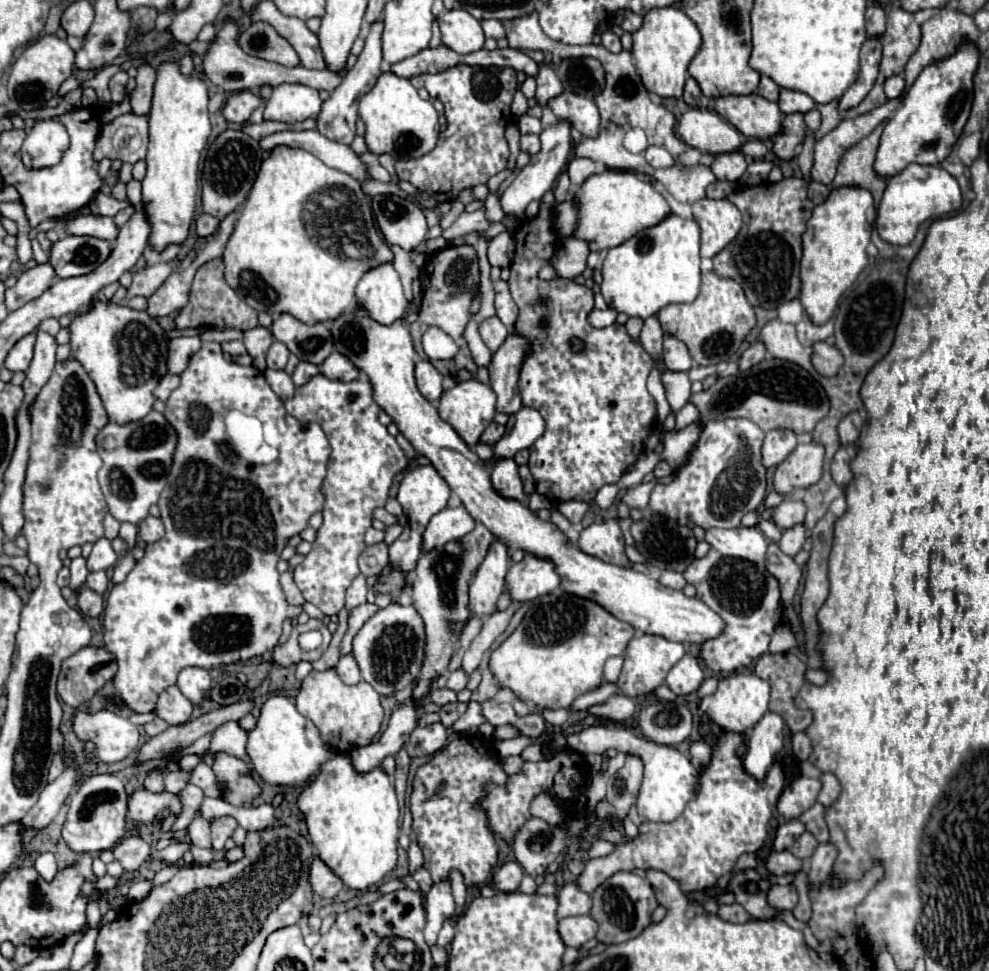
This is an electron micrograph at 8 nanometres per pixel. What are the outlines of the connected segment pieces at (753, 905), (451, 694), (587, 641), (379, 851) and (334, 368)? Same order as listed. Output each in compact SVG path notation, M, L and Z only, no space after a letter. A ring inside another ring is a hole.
M744 870L736 874L730 882L730 890L736 896L736 902L746 908L746 912L756 920L772 920L780 912L768 904L770 882L762 878L756 870Z
M434 688L434 690L430 692L430 698L432 698L432 702L444 706L444 704L456 702L456 692L454 692L454 690L446 690L446 688Z
M558 588L542 596L540 606L532 606L520 626L492 652L490 670L500 686L508 686L524 702L534 702L538 708L570 708L578 696L596 690L602 684L604 662L615 656L624 658L634 634L636 630L630 624L620 622L594 600L586 600Z
M336 754L322 764L320 774L302 790L296 804L306 818L318 856L348 888L370 888L396 866L400 810L390 776L380 766L362 774L354 768L350 756Z
M332 352L320 366L320 372L330 378L330 380L342 380L342 382L352 382L360 376L360 372L352 366L352 362L348 362L348 358L344 358L338 352Z

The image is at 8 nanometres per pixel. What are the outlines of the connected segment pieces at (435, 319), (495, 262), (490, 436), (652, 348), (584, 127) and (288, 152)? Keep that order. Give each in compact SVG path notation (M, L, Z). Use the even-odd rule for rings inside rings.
M446 246L444 250L440 250L438 254L428 258L428 262L424 264L424 268L420 272L420 282L424 286L424 300L422 300L422 308L418 312L418 320L414 324L410 324L410 334L414 338L416 352L420 356L424 356L422 346L420 346L420 338L426 332L426 328L438 326L446 334L450 334L452 340L460 348L460 356L456 356L456 358L452 358L448 362L434 362L438 372L444 374L444 376L454 376L460 368L470 368L474 372L476 366L472 364L470 350L468 350L468 346L464 342L464 328L466 328L466 324L470 320L470 312L468 312L470 300L478 292L478 282L480 282L476 250L472 246Z
M500 232L500 236L490 240L490 244L488 244L488 260L490 260L492 266L506 268L506 266L512 264L514 250L516 250L516 244L514 244L512 234Z
M490 422L488 428L482 434L482 440L488 442L488 444L494 444L496 440L502 438L502 434L504 434L504 426L502 424L496 424L496 422Z
M650 316L644 320L644 328L640 332L640 342L648 350L648 354L654 358L654 362L662 362L662 326L656 316Z
M562 92L548 102L550 110L560 118L568 120L582 136L596 136L600 130L600 114L596 104L580 94Z
M280 146L270 152L270 156L262 162L258 178L248 194L248 200L242 206L242 214L238 224L226 244L224 250L224 278L228 286L254 310L268 312L272 316L288 312L300 322L324 322L338 318L356 304L354 288L360 280L360 274L368 270L368 266L378 266L380 262L390 262L394 252L380 236L374 226L370 198L360 190L360 182L352 176L334 170L320 162L314 154L300 148ZM346 246L360 246L364 250L370 248L370 254L362 258L346 256Z

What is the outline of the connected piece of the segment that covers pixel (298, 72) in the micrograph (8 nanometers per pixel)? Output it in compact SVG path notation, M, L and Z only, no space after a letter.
M224 20L220 26L216 26L216 40L204 56L204 74L212 84L222 88L224 92L254 90L254 88L260 88L264 84L278 86L278 84L284 84L284 82L306 84L306 86L316 88L316 90L324 88L328 92L332 92L342 82L342 76L332 74L328 70L306 70L304 66L286 68L286 66L280 66L280 64L274 64L274 62L264 62L260 58L248 58L248 54L244 54L238 46L238 28L230 20Z

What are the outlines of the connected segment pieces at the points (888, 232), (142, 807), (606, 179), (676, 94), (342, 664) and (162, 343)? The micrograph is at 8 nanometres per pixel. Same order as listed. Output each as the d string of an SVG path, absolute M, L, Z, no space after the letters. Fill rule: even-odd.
M910 164L900 174L888 178L884 198L878 206L876 230L884 242L904 246L914 240L918 226L928 218L940 218L962 206L962 194L958 182L942 166Z
M134 790L134 794L130 796L128 800L128 822L134 820L134 822L142 822L142 824L154 824L156 820L156 814L170 806L172 812L178 816L182 812L182 806L180 806L180 800L176 794L152 794L148 790Z
M606 170L602 174L592 174L574 192L574 198L578 210L578 224L572 236L588 242L590 250L594 252L608 250L626 242L636 232L660 222L660 218L670 212L670 206L664 196L656 192L650 182L638 180L634 172Z
M674 6L654 8L644 16L644 24L640 30L634 32L634 48L632 56L640 78L648 92L658 94L660 98L682 98L684 82L686 82L686 68L694 54L700 48L700 32L696 24Z
M350 654L340 658L340 662L336 664L336 672L338 672L338 676L340 676L340 680L342 680L344 684L358 684L358 682L362 680L360 670L358 670L358 666L356 666L356 660L354 660Z
M96 302L90 312L74 316L70 324L72 356L94 380L106 414L112 422L124 426L144 418L154 404L152 390L164 378L168 340L160 324L146 312L110 302Z

